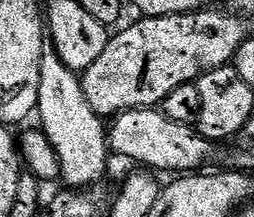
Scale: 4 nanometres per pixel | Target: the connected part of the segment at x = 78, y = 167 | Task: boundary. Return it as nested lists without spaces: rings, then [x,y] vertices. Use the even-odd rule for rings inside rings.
[[[54,49],[44,50],[39,82],[38,126],[53,145],[59,158],[59,174],[62,182],[71,189],[87,189],[107,171],[109,156],[109,135],[104,120],[85,101],[82,78],[70,71],[63,58]],[[104,123],[104,127],[103,127]]]

